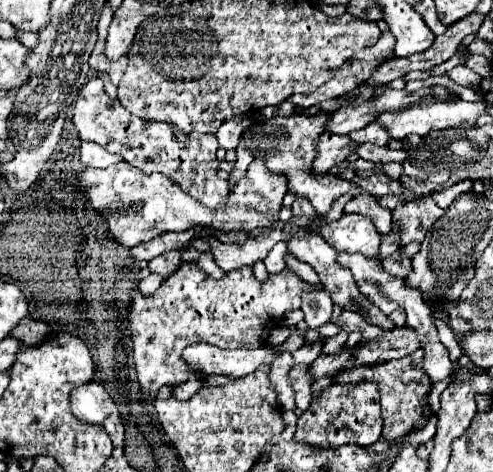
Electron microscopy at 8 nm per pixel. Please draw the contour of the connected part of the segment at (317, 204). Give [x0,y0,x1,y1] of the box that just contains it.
[241,110,357,216]

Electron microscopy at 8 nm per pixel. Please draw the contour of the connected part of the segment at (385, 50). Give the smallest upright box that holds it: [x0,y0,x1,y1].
[289,30,395,108]

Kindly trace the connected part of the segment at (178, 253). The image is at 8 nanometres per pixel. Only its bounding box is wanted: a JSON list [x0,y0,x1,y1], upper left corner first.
[149,250,185,278]

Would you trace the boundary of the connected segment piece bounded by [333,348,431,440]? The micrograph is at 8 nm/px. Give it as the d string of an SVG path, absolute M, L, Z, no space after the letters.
M419 348L415 354L399 358L399 360L389 360L383 364L367 364L367 366L353 366L345 368L339 374L333 376L333 384L359 384L359 382L373 382L379 386L381 394L381 412L383 412L383 438L385 440L399 440L405 434L413 430L421 430L425 426L425 416L427 416L427 406L425 398L431 390L431 378L423 370L423 356L425 352Z

